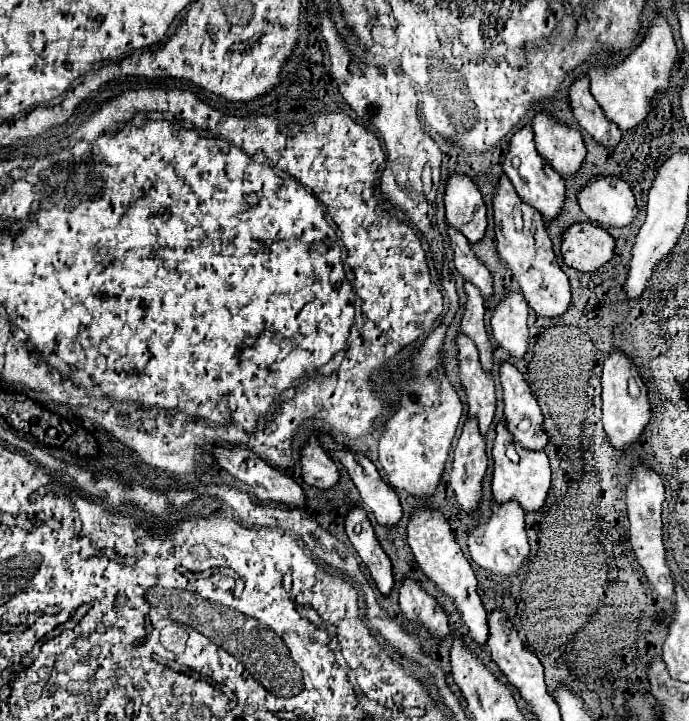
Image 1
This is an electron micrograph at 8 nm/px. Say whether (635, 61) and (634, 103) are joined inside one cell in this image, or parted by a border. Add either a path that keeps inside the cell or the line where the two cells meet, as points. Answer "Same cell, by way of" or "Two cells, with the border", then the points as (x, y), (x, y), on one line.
Same cell, by way of (642, 83)

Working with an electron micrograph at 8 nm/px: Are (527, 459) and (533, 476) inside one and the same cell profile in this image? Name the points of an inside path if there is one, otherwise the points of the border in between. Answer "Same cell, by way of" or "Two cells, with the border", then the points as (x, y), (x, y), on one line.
Same cell, by way of (526, 468)

